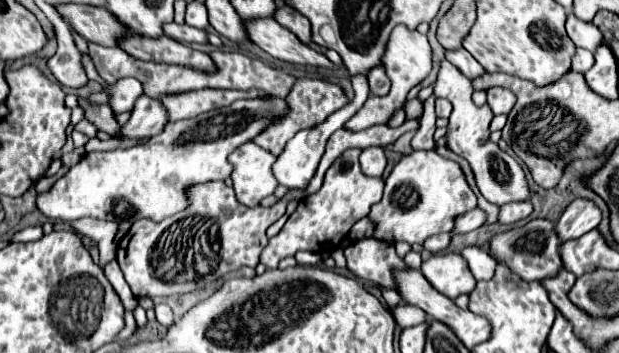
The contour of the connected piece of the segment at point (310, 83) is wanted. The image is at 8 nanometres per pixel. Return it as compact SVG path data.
M301 77L295 81L293 89L289 91L289 95L285 97L287 103L287 115L283 119L279 119L279 123L271 123L271 127L267 127L265 131L261 131L257 135L257 139L251 139L253 143L257 143L259 147L263 147L265 151L279 155L283 151L283 147L287 145L287 141L301 129L311 129L319 123L323 123L331 113L339 111L341 107L345 107L349 103L347 95L343 93L343 89L335 83L323 81L323 79L309 79L309 77Z

